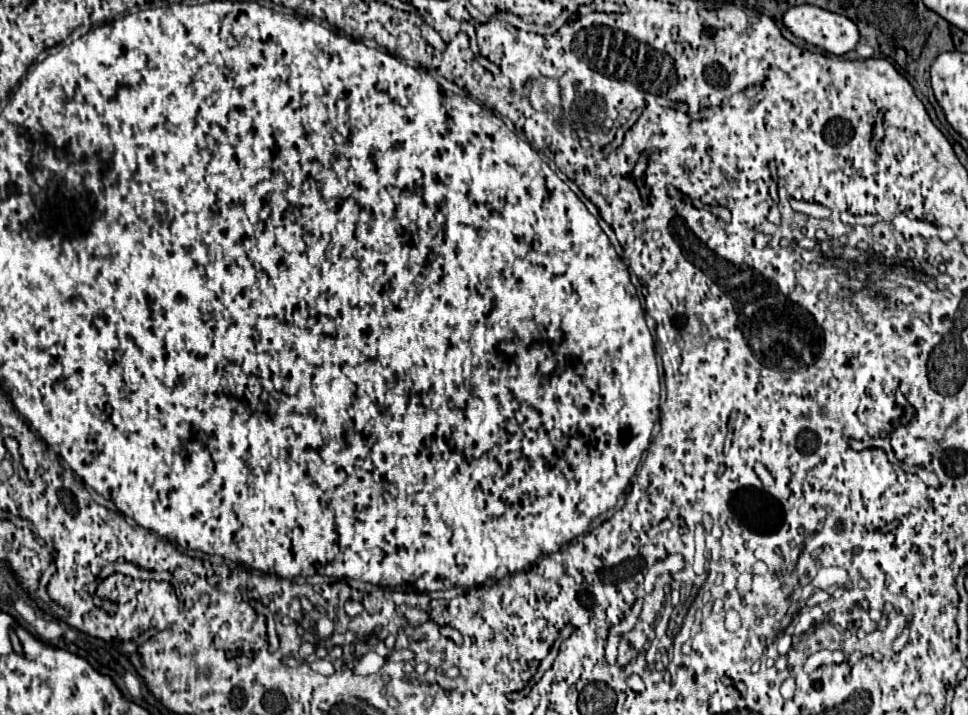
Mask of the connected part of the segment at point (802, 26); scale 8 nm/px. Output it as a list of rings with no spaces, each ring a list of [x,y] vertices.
[[[810,4],[788,8],[784,24],[796,38],[838,56],[854,50],[860,38],[858,26],[850,18]]]

